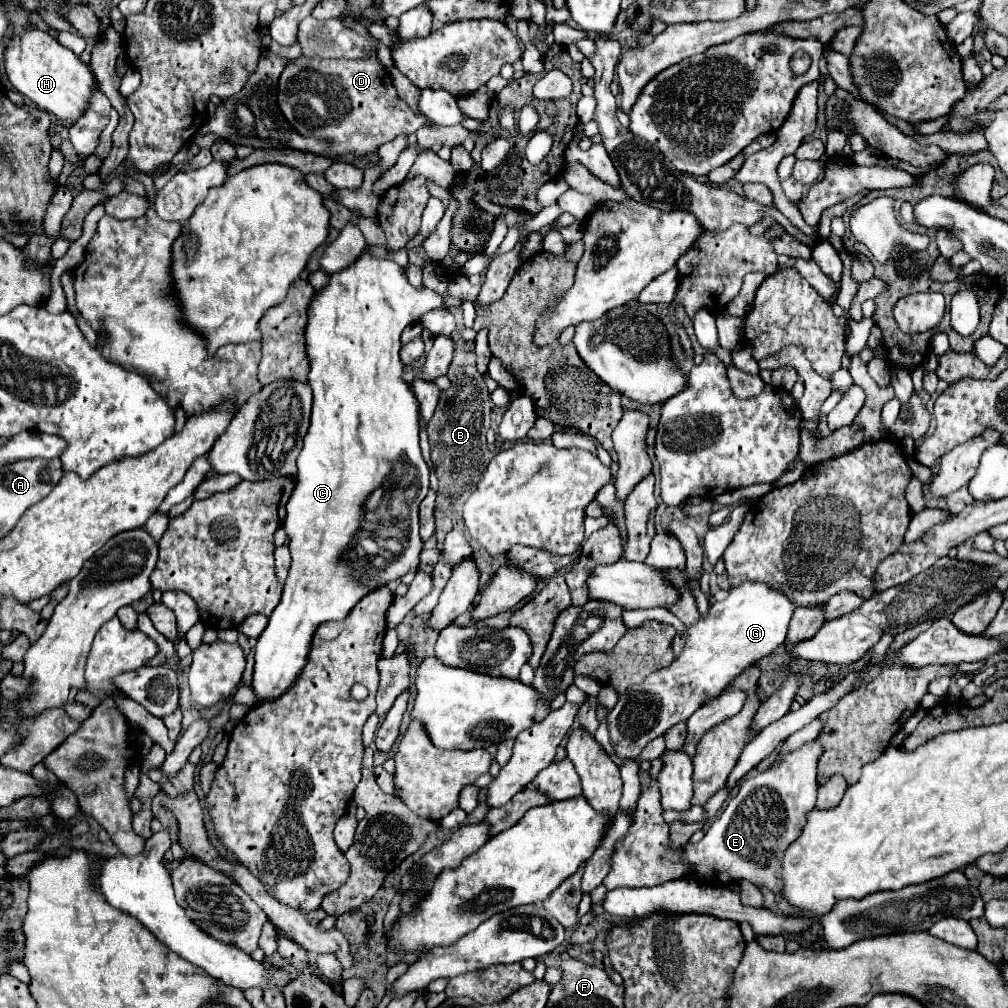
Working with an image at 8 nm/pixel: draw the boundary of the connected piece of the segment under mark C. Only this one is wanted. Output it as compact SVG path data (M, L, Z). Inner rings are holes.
M364 250L362 256L352 266L330 276L330 284L314 296L308 308L310 316L306 326L306 350L310 358L308 384L314 392L312 420L310 420L308 434L304 436L302 452L298 456L296 486L286 504L288 514L282 526L290 540L292 566L284 582L282 600L276 606L276 610L270 614L270 622L266 630L260 634L256 644L256 666L254 666L252 688L258 700L274 700L294 684L296 676L306 664L312 636L322 622L344 620L366 594L370 594L380 586L390 584L392 580L402 578L406 572L418 566L418 556L422 550L422 538L418 534L420 530L418 500L424 500L428 492L430 470L418 446L420 402L412 392L410 384L402 380L404 364L398 352L400 352L402 330L410 324L420 322L426 310L434 310L442 306L446 308L446 298L442 294L426 286L414 288L412 284L408 284L402 266L390 260L378 260L372 254L368 254L368 250ZM400 456L404 456L410 464L418 468L418 500L410 504L410 540L406 552L402 552L398 560L390 562L382 572L378 572L378 576L362 582L360 576L354 576L354 572L350 572L346 566L340 564L340 558L350 548L350 540L354 536L354 524L362 520L362 504L366 502L366 496L370 496L370 492L378 488L378 484L382 484L384 476L390 472L394 464L394 458Z

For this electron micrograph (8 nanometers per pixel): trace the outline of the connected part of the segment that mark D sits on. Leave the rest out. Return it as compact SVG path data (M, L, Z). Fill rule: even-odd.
M376 52L362 60L318 60L304 56L292 60L278 82L278 106L296 132L330 140L332 150L338 154L376 152L398 134L414 134L420 126L426 126L426 120L398 98L392 78L386 74Z

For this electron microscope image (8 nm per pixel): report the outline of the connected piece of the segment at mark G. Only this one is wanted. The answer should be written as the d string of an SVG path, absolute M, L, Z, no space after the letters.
M746 582L732 588L724 602L712 602L708 616L704 620L700 618L698 624L688 630L664 608L622 610L622 620L628 628L638 628L646 620L658 620L672 624L678 632L686 632L688 642L670 666L650 674L642 684L630 686L612 708L608 720L616 756L638 758L642 748L654 740L654 736L662 736L674 724L686 722L706 698L718 696L744 668L782 646L794 610L796 604L780 588L762 582Z

